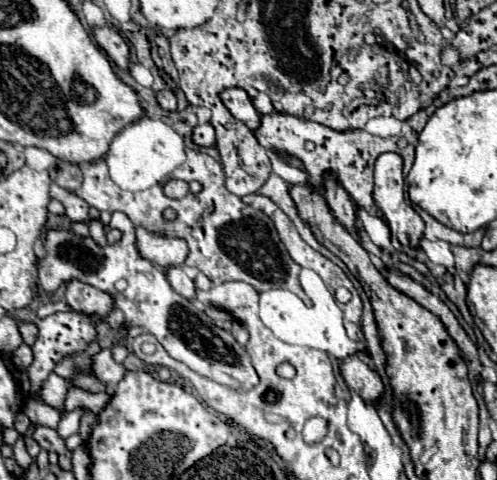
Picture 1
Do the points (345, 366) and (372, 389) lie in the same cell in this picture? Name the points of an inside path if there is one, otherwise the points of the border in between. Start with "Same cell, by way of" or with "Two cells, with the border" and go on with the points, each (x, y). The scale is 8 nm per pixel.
Same cell, by way of (367, 383)

